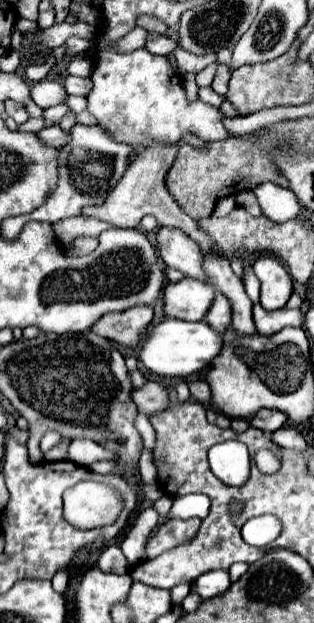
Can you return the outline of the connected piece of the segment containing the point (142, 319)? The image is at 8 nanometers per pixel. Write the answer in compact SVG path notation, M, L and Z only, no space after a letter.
M135 306L119 314L107 314L103 320L99 320L91 332L105 336L107 340L113 340L127 348L137 348L141 344L143 332L153 320L153 308L151 306Z

